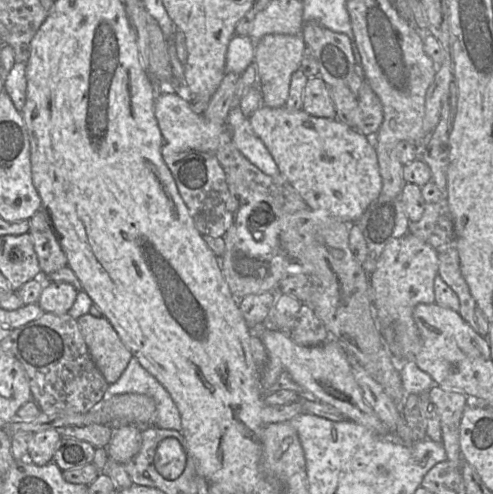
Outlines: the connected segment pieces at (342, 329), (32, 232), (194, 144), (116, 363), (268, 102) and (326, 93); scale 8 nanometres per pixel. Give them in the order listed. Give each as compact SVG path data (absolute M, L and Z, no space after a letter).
M267 201L263 204L261 207L269 209L266 210L268 215L259 213L259 210L252 210L252 214L258 214L258 219L255 218L252 224L252 230L261 234L258 242L253 242L243 224L235 222L240 210L235 211L233 223L223 236L225 250L218 257L219 266L232 295L241 299L250 294L277 293L282 279L305 274L311 281L311 289L307 301L303 304L308 305L323 322L331 339L337 341L347 354L352 354L385 393L399 404L407 395L402 386L399 367L392 360L388 345L373 317L369 275L355 259L349 247L350 224L354 223L347 223L325 212L308 208L295 213L285 213L281 210L274 210Z
M42 208L29 222L28 234L31 236L42 278L45 280L45 277L67 266L67 257L52 230L47 213Z
M157 93L154 112L164 144L167 144L175 152L196 150L214 153L222 145L232 142L227 123L212 123L204 115L194 113L184 93Z
M87 313L77 322L92 361L108 384L115 382L125 370L132 353L104 316L95 317Z
M300 33L263 36L255 47L254 63L258 71L258 88L265 106L277 108L285 105L289 95L292 75L299 70L306 49L305 41Z
M321 77L308 78L302 100L302 110L312 116L326 119L337 117L330 94L330 86Z

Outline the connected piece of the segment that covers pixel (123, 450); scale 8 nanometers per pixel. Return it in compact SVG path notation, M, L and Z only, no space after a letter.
M128 425L113 430L106 446L107 460L125 465L140 449L141 434L137 425Z

